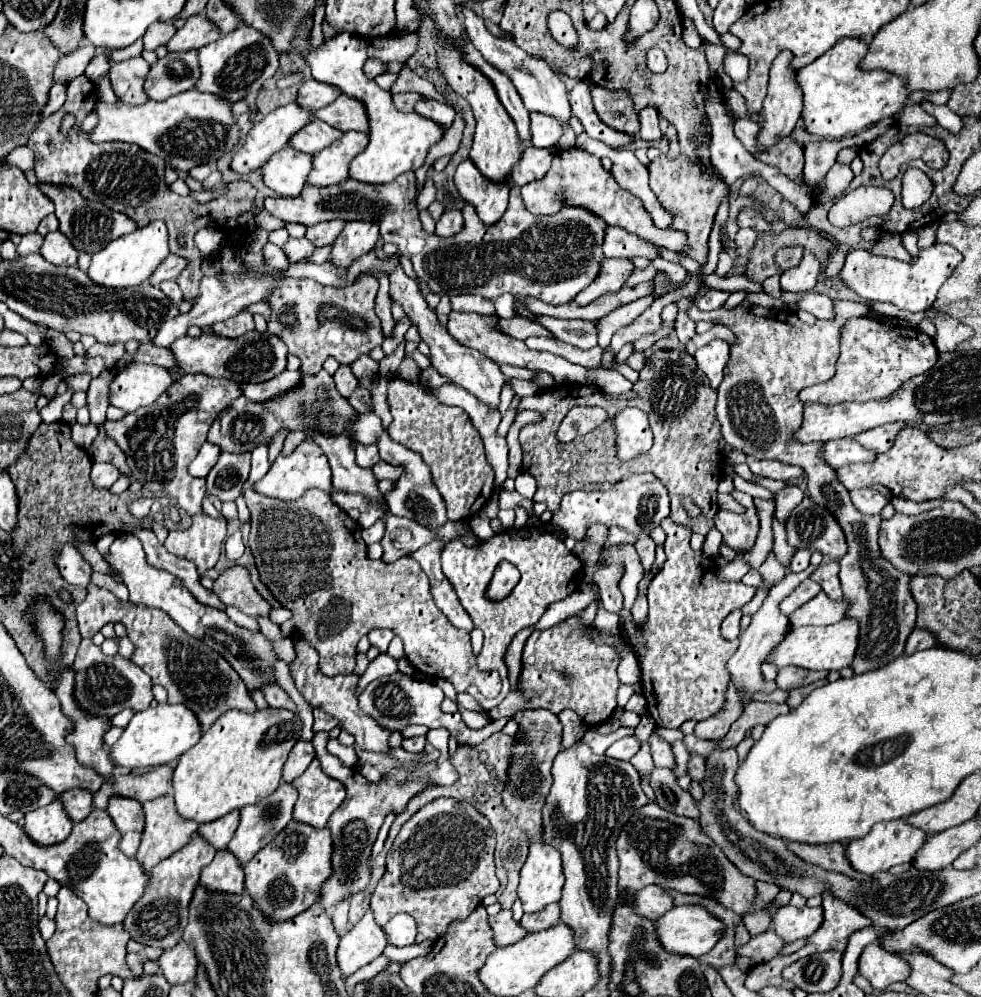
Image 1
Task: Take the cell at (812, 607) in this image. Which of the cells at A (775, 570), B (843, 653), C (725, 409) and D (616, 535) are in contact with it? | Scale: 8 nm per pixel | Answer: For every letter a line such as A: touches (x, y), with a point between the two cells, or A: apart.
A: apart
B: touches (818, 625)
C: touches (848, 604)
D: apart

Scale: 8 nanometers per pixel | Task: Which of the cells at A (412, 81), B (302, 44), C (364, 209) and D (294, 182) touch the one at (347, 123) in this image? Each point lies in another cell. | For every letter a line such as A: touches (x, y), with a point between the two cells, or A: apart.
A: apart
B: touches (365, 106)
C: apart
D: apart

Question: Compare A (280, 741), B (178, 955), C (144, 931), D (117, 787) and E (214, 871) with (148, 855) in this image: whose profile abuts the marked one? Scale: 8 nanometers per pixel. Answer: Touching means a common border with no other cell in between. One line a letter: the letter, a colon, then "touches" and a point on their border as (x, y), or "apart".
A: touches (180, 814)
B: apart
C: touches (174, 852)
D: touches (153, 799)
E: apart

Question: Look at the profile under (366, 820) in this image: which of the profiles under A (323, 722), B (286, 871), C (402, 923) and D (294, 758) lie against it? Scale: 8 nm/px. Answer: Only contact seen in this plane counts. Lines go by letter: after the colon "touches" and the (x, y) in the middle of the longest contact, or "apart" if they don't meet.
A: touches (321, 730)
B: touches (330, 862)
C: apart
D: touches (313, 748)

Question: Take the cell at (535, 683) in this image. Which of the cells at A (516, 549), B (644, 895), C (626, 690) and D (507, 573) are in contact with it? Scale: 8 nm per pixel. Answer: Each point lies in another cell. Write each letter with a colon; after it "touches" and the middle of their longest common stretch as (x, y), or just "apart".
A: touches (500, 702)
B: apart
C: touches (616, 695)
D: apart

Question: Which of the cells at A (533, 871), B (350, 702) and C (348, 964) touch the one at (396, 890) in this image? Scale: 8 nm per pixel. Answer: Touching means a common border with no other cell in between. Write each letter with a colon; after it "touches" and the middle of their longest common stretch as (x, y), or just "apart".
A: apart
B: apart
C: touches (375, 919)

